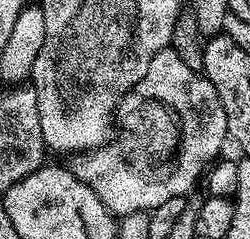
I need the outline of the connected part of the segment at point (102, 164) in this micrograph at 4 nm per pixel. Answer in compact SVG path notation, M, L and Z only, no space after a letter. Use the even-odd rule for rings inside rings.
M168 46L155 55L153 62L149 64L149 70L141 82L135 87L139 92L157 94L167 104L175 106L183 118L183 132L185 132L185 144L181 158L173 170L161 168L157 176L153 178L139 172L131 164L125 164L125 160L119 158L119 150L109 142L109 150L98 149L94 154L86 155L79 165L73 168L75 177L89 190L93 190L106 208L116 217L122 218L141 212L150 213L152 208L161 206L161 202L169 202L169 198L187 196L195 188L195 183L200 183L204 170L220 155L223 143L228 143L227 119L225 118L225 106L221 106L221 98L217 90L206 76L189 70L178 58L173 48Z

